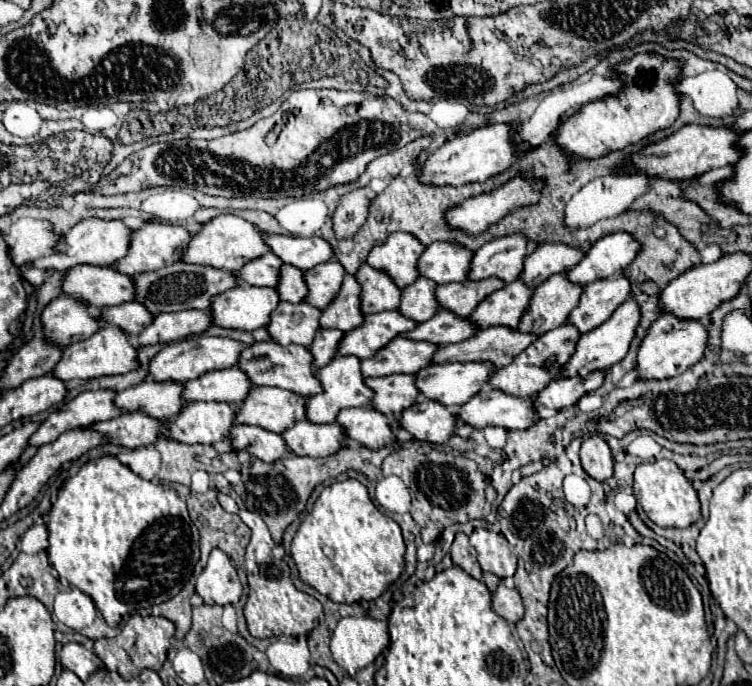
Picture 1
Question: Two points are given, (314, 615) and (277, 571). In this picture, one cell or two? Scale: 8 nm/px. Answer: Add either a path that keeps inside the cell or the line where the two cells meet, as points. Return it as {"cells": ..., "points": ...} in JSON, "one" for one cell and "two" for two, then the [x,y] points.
{"cells":"one","points":[[302,601]]}

